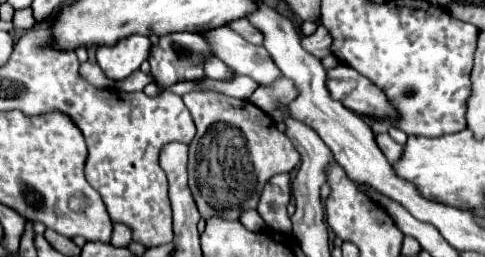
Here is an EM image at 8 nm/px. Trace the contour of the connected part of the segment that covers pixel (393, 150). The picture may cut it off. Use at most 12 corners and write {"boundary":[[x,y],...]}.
{"boundary":[[374,134],[378,148],[394,164],[402,146],[386,134]]}

